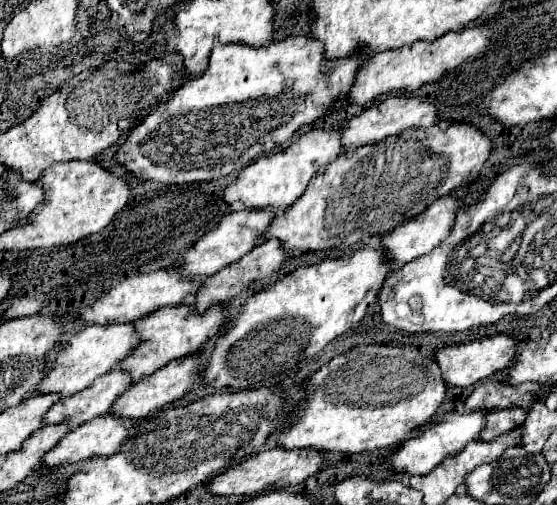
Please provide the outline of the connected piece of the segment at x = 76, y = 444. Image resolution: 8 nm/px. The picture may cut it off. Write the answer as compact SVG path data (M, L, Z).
M112 413L100 415L92 421L76 427L74 431L70 431L68 437L64 437L52 451L48 451L48 455L44 457L44 465L56 467L56 465L66 465L66 463L76 463L76 461L82 461L82 459L90 459L90 457L108 457L124 445L132 427L134 427L132 421L126 423L126 419L116 417Z

